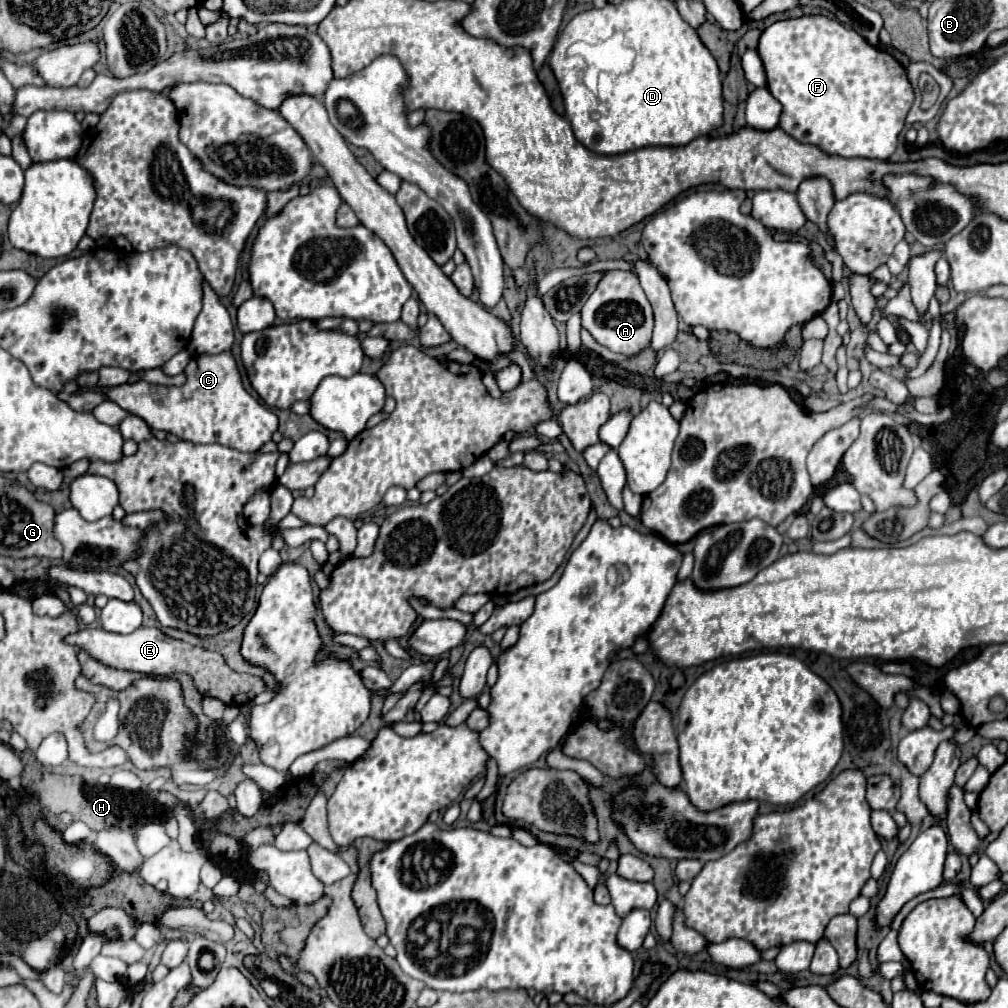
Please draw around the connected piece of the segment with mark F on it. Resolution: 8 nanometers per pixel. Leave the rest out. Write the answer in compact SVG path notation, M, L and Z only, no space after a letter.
M803 15L799 19L773 23L763 31L757 51L767 71L767 87L783 105L779 127L787 135L839 157L885 161L893 155L915 95L905 69L889 53L875 49L853 29L823 15Z

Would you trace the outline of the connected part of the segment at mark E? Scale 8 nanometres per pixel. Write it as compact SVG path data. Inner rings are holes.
M139 627L137 631L127 633L127 635L119 635L119 633L111 633L111 631L103 631L103 629L83 629L75 635L69 635L67 643L85 649L93 659L97 659L109 667L115 667L115 669L137 671L137 673L155 675L155 677L171 677L175 673L185 671L185 673L193 675L195 685L199 687L201 695L215 697L215 699L223 701L225 705L241 707L247 703L247 695L249 695L249 699L253 699L261 691L265 691L265 681L261 677L255 677L249 673L237 673L225 663L223 655L209 651L205 647L195 647L191 643L167 637L157 627ZM231 691L233 691L233 699L231 699Z

